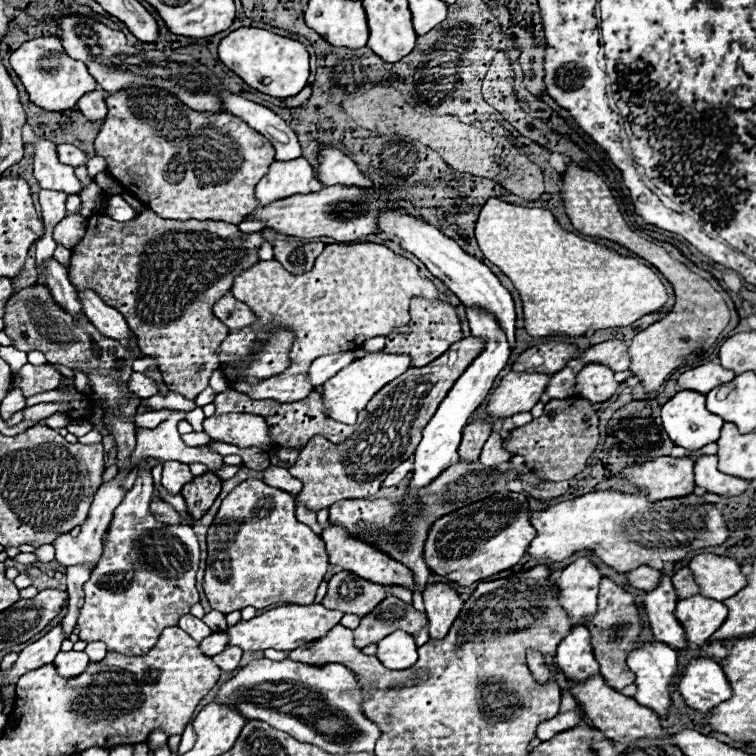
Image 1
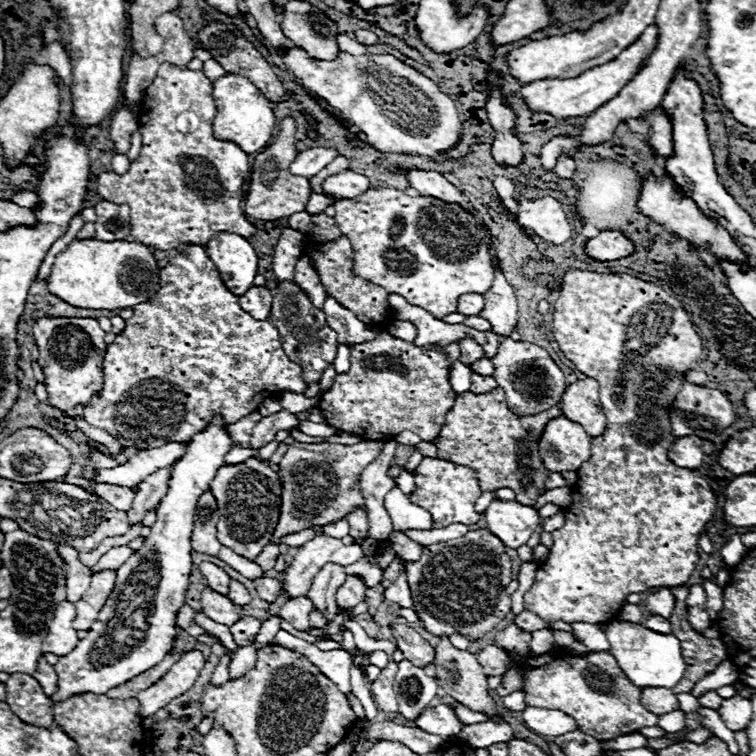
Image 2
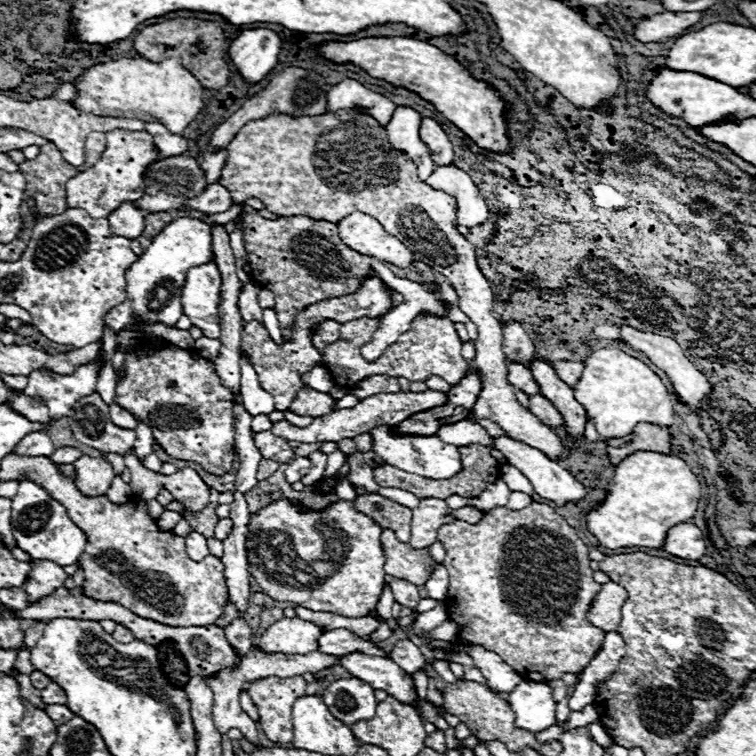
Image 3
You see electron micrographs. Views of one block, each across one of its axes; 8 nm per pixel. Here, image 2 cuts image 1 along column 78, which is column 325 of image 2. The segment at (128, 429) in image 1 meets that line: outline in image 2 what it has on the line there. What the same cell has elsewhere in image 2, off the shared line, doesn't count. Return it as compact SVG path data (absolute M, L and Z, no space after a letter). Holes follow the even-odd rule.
M280 282L274 292L276 294L274 294L274 300L272 300L270 322L278 328L284 352L290 356L290 360L300 364L302 378L308 384L316 384L322 378L322 370L314 370L310 360L314 360L314 358L318 358L322 362L332 362L334 360L336 348L338 348L336 332L328 326L324 312L314 308L310 304L310 300L306 298L306 294L302 292L302 288L298 288L294 282Z

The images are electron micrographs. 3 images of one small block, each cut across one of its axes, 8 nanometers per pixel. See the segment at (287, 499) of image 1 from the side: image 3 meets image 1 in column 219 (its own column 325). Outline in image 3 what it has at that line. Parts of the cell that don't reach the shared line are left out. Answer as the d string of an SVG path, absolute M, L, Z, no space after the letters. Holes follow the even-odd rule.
M278 500L264 508L260 514L252 516L248 534L248 560L250 574L260 584L262 592L274 600L296 602L310 610L334 612L348 618L366 616L376 606L386 582L386 574L382 572L384 552L380 546L382 528L368 516L356 512L352 506L354 502L338 500L324 512L306 514L298 512L288 500Z

